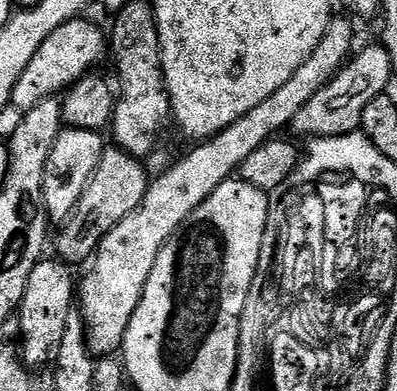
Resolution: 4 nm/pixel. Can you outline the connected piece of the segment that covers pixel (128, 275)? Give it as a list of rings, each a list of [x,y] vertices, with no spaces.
[[[335,16],[314,54],[299,67],[292,79],[288,79],[288,83],[284,83],[284,87],[280,87],[280,91],[268,95],[264,103],[256,103],[248,115],[236,119],[236,123],[224,127],[216,136],[195,144],[187,157],[168,166],[158,178],[155,176],[146,188],[140,207],[136,207],[132,215],[120,219],[120,223],[102,237],[92,264],[85,270],[86,278],[80,281],[80,312],[91,354],[114,355],[121,350],[128,323],[144,295],[148,275],[152,275],[160,251],[171,244],[173,237],[170,236],[189,222],[192,211],[196,211],[216,187],[231,180],[241,170],[244,159],[248,159],[252,151],[277,138],[285,125],[294,125],[296,115],[300,115],[308,99],[325,87],[350,60],[353,45],[353,23]]]

